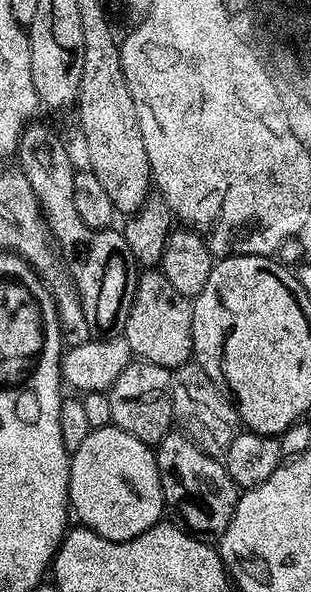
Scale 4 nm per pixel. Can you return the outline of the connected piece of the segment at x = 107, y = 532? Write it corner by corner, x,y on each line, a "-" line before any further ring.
97,426
86,436
85,442
71,451
68,463
68,501
73,515
81,518
83,525
98,536
111,542
128,542
142,536
151,526
165,517
164,489
158,476
158,464
149,443
130,436
130,432
117,426

